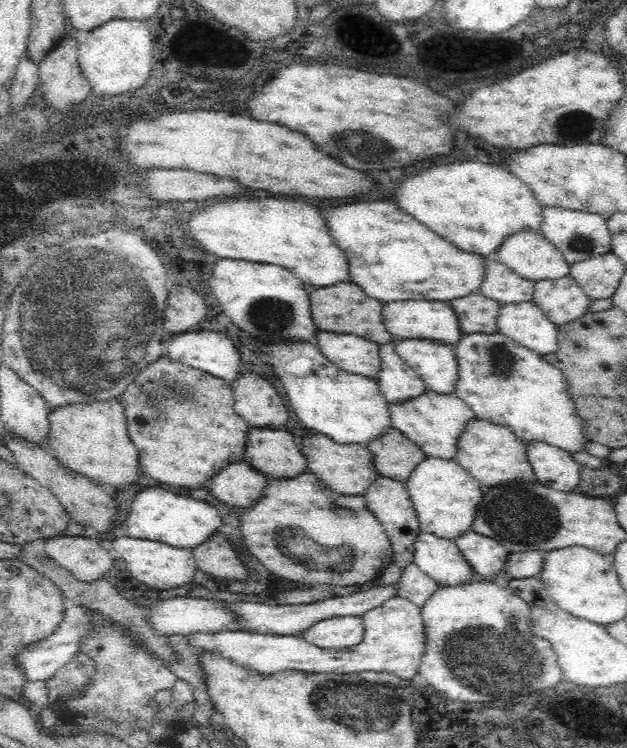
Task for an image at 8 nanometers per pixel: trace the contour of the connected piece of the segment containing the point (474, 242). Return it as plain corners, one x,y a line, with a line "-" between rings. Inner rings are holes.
454,162
410,174
394,202
456,248
482,258
493,257
503,240
519,231
541,230
541,204
515,175
482,162

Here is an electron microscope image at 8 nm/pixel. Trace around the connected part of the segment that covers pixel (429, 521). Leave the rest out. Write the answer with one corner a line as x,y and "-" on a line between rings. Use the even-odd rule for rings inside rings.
425,455
422,462
414,466
404,483
419,521
419,532
430,531
442,538
453,540
463,531
470,531
478,500
482,496
479,483
455,459

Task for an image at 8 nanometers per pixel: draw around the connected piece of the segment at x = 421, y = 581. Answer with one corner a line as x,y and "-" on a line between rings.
414,562
404,566
400,576
397,596
410,599
416,606
424,606
426,600
436,592
438,583
424,574

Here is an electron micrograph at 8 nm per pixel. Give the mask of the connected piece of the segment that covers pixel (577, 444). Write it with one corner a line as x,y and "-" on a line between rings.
472,333
464,334
455,344
455,357
458,363
455,392
472,408
476,416
507,426
523,442
538,439
571,454
584,450
589,441
584,438
582,425
574,413
574,403
566,396
562,372
544,361
541,355
500,333

